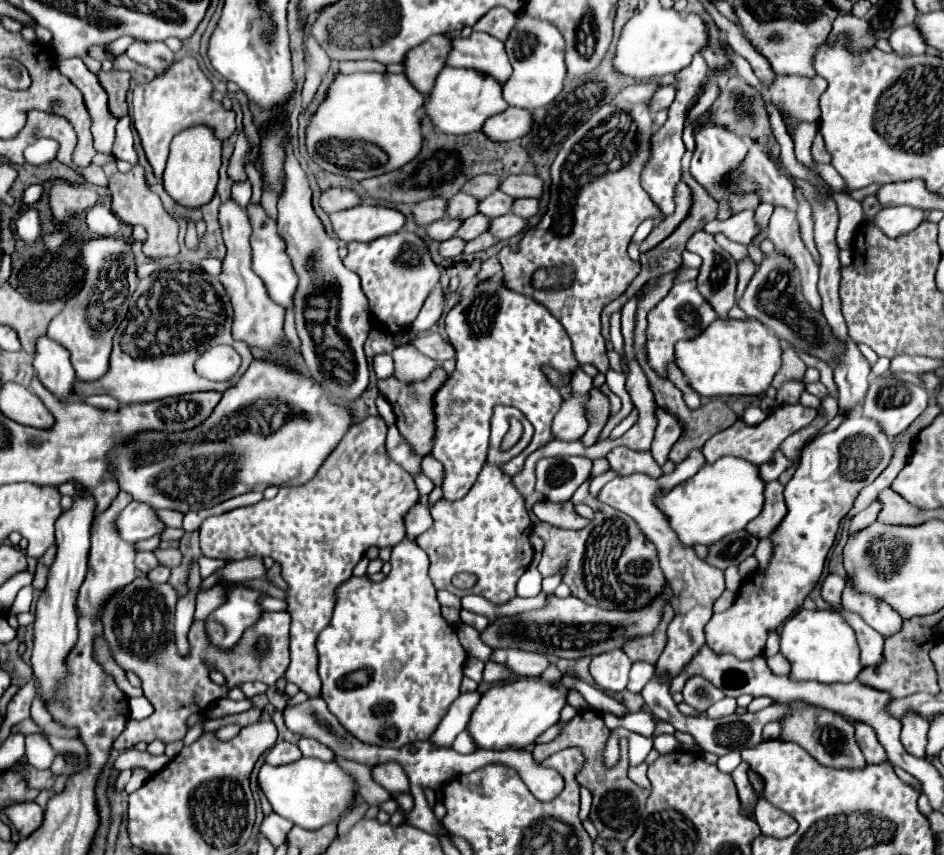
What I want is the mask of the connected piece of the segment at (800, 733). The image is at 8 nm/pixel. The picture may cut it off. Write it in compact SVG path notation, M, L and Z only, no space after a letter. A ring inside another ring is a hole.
M800 700L788 702L788 708L790 708L790 714L786 714L780 720L782 740L800 744L810 756L814 756L814 760L818 760L818 764L826 764L832 768L862 768L866 764L854 740L854 726L842 714L808 704L808 702L800 702Z

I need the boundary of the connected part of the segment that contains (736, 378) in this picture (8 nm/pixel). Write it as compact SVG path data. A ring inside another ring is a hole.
M714 320L694 340L676 344L676 362L688 384L706 398L764 394L782 366L782 346L774 332L758 320Z

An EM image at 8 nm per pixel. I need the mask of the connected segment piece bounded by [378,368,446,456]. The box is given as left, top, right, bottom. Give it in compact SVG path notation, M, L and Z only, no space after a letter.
M436 368L426 380L420 380L420 382L402 382L394 374L384 380L378 380L378 390L390 402L390 406L396 414L396 426L398 426L402 438L414 448L416 456L426 456L432 450L432 438L434 438L432 396L444 384L444 380L446 380L446 372L442 368Z

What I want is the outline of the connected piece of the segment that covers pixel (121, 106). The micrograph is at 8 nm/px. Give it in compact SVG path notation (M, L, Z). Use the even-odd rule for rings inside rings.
M100 70L100 84L106 86L108 92L108 110L114 118L122 118L128 114L128 104L126 104L126 94L130 86L130 74L122 70Z

